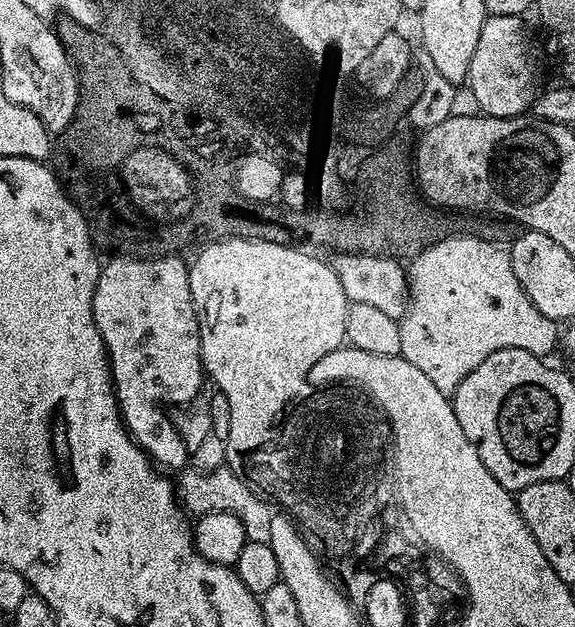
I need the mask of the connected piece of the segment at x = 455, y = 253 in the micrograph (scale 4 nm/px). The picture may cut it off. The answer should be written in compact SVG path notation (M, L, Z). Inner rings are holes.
M448 238L427 248L412 259L407 266L409 280L409 307L399 320L401 324L400 357L406 358L439 392L453 395L491 352L518 346L538 356L549 356L557 346L558 323L552 322L523 292L515 276L515 268L509 259L509 250L496 242L484 242L478 238Z

